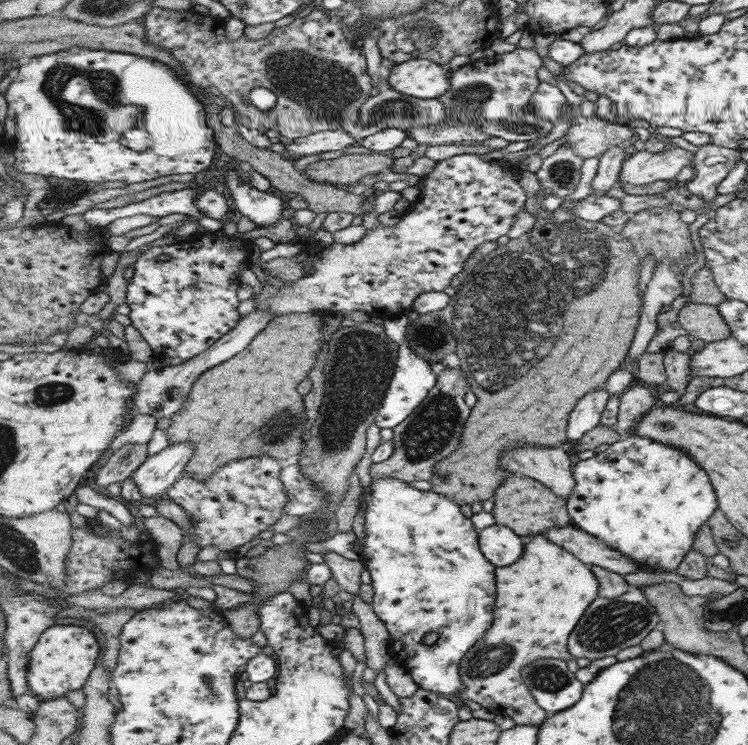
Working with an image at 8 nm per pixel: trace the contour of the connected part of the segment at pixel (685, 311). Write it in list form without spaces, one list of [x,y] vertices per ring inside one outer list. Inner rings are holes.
[[[689,303],[677,312],[676,320],[690,338],[710,343],[730,335],[729,327],[717,312],[715,306]]]

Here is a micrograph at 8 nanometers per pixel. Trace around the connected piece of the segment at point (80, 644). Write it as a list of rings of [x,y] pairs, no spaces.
[[[55,625],[45,630],[42,638],[30,653],[28,683],[37,695],[45,702],[61,700],[69,692],[79,691],[90,681],[91,674],[97,667],[97,658],[101,654],[101,646],[97,636],[79,625]]]

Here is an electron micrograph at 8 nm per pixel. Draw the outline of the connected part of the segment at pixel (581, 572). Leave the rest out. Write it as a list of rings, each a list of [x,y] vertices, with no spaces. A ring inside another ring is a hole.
[[[534,535],[519,562],[497,570],[499,610],[495,610],[495,626],[491,626],[483,642],[471,649],[463,658],[459,674],[461,674],[466,689],[460,694],[451,695],[450,698],[462,706],[464,706],[464,701],[478,703],[491,714],[510,716],[517,724],[533,723],[541,726],[547,720],[547,714],[550,717],[553,714],[545,711],[535,702],[529,687],[525,685],[525,679],[521,677],[521,670],[539,658],[559,658],[565,662],[573,658],[567,640],[571,632],[575,630],[575,626],[579,624],[579,620],[582,620],[587,608],[590,608],[589,604],[593,604],[597,596],[600,596],[599,586],[601,584],[593,572],[590,565],[584,563],[577,555],[567,552],[566,548],[561,548],[555,542],[547,540],[545,535]]]

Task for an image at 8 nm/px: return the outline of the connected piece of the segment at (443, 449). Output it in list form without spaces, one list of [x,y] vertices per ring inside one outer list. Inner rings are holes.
[[[449,354],[443,359],[447,368],[438,372],[437,384],[431,389],[428,398],[393,429],[391,442],[395,452],[385,462],[372,463],[369,475],[372,478],[390,476],[405,482],[429,481],[436,471],[436,464],[451,456],[463,444],[464,428],[473,408],[465,404],[467,390],[472,390],[472,380],[464,372],[457,354]]]

